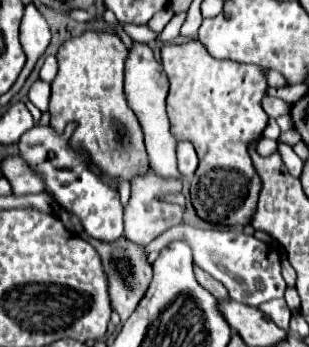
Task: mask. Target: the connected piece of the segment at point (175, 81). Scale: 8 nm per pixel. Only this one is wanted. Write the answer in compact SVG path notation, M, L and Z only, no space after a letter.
M187 40L183 44L165 44L161 48L163 70L169 78L167 96L167 116L171 122L171 134L177 142L191 142L199 154L199 168L191 184L191 202L203 220L225 224L225 226L245 226L249 224L249 214L257 208L257 198L261 192L261 178L253 166L249 144L263 136L267 126L267 114L261 108L261 100L267 96L267 80L263 68L249 66L233 60L219 60L209 54L209 50L199 40Z

